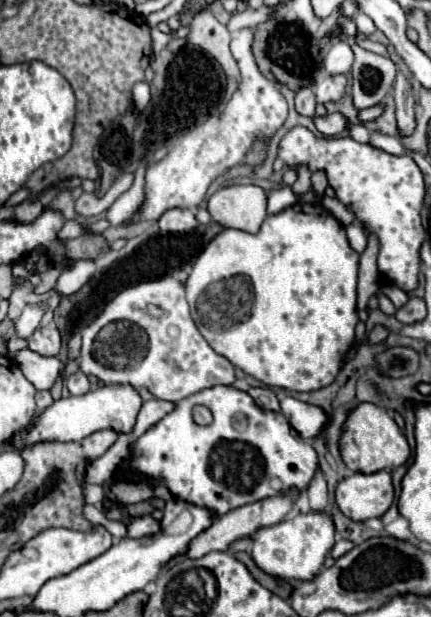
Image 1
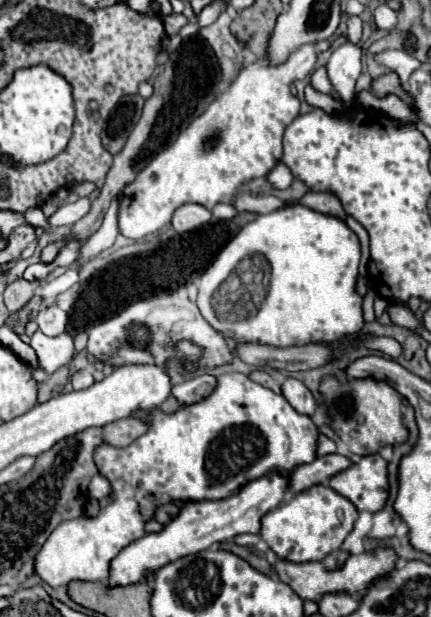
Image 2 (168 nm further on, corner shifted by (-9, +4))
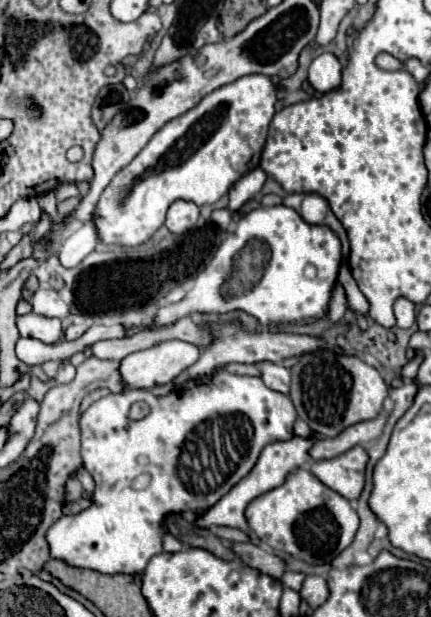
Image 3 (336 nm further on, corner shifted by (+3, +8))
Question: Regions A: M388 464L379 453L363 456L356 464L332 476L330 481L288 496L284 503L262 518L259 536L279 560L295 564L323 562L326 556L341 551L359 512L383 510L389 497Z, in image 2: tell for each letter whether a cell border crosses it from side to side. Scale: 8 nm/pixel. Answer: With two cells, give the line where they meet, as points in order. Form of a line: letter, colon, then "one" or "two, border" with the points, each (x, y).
A: two, border (325, 483), (343, 495), (359, 511)

